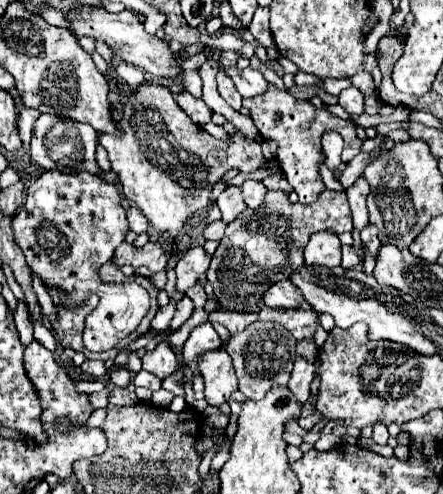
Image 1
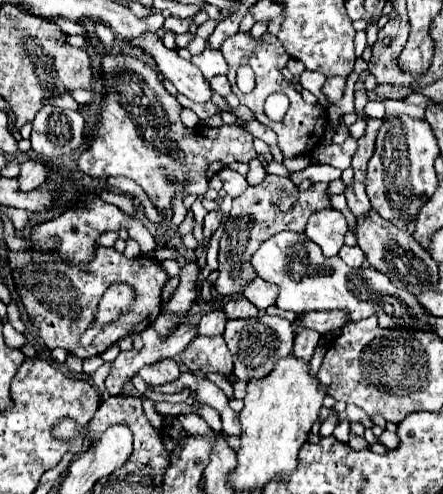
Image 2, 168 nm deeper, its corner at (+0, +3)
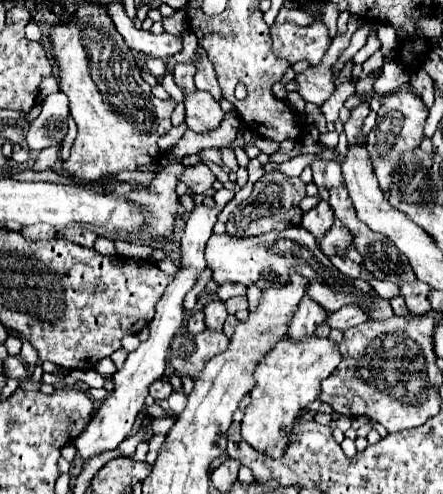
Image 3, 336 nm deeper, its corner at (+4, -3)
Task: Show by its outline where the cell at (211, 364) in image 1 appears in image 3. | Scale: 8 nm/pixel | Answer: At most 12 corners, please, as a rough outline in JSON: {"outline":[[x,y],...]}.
{"outline":[[179,333],[169,363],[185,377],[225,351],[223,333]]}

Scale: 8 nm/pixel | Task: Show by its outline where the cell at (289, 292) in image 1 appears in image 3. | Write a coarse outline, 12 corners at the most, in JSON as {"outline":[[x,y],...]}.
{"outline":[[239,283],[221,285],[217,297],[227,301],[231,297],[247,295],[247,287]]}

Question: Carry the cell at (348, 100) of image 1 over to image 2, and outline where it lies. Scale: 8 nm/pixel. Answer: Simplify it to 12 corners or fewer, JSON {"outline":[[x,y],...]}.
{"outline":[[327,77],[321,91],[329,103],[343,97],[345,77]]}

